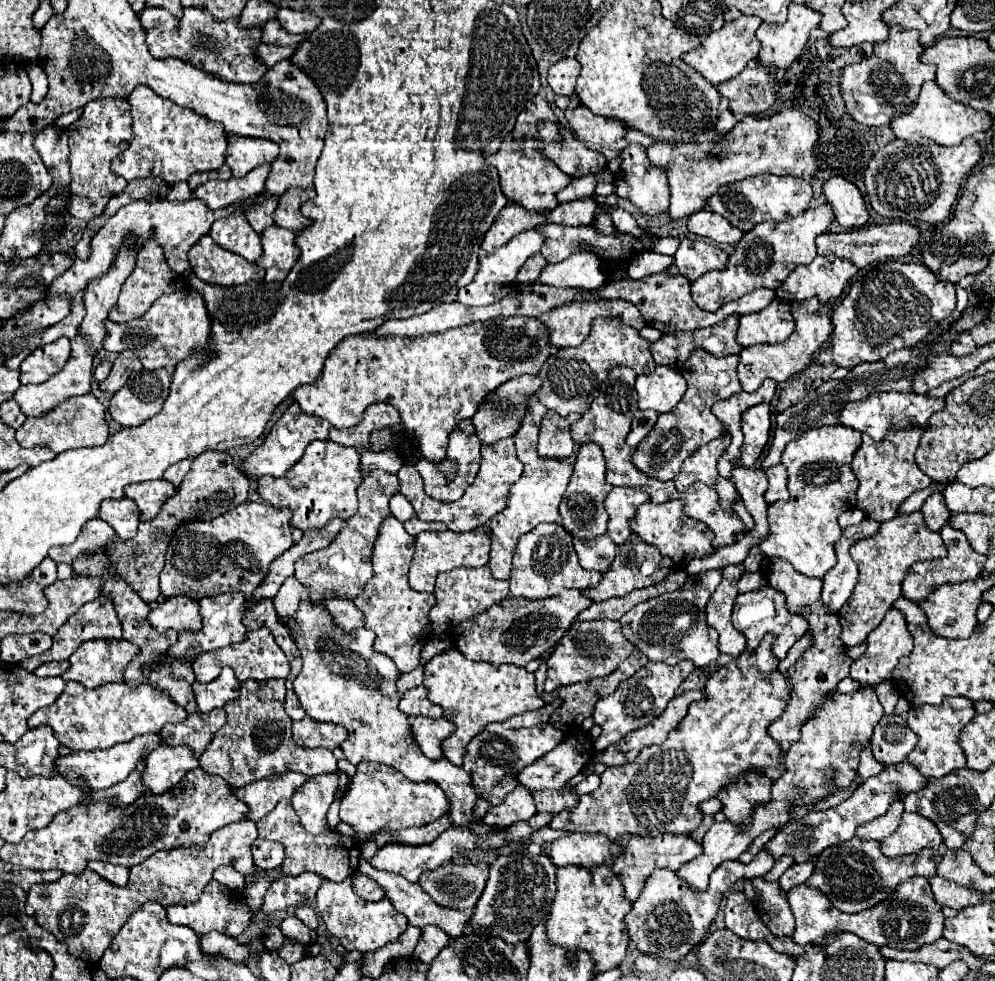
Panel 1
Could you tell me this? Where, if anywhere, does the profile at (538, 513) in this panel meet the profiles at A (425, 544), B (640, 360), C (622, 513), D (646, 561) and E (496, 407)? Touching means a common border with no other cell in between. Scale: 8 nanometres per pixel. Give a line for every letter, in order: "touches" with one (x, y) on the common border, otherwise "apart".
A: touches (490, 542)
B: touches (541, 402)
C: apart
D: apart
E: touches (524, 415)

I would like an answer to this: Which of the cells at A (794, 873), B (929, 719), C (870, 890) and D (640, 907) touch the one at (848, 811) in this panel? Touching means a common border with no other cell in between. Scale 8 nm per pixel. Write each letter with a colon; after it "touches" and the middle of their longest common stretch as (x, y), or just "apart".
A: touches (803, 861)
B: touches (918, 770)
C: touches (834, 845)
D: touches (769, 853)

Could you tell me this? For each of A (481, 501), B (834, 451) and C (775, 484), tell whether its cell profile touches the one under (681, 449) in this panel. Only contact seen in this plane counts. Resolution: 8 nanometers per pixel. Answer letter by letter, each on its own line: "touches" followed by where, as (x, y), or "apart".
A: apart
B: apart
C: apart

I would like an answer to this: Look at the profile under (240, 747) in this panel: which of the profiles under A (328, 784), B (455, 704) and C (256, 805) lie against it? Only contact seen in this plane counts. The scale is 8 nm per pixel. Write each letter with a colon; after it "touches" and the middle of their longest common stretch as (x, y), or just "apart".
A: touches (322, 773)
B: apart
C: touches (271, 776)

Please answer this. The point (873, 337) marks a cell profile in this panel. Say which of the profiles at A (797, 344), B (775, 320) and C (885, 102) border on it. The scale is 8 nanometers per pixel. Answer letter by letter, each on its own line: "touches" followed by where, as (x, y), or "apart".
A: touches (832, 327)
B: apart
C: apart

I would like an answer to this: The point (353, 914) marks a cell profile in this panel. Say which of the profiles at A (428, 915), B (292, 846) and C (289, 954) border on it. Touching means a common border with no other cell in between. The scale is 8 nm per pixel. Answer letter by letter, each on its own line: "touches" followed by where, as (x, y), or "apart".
A: touches (398, 909)
B: touches (338, 881)
C: apart

